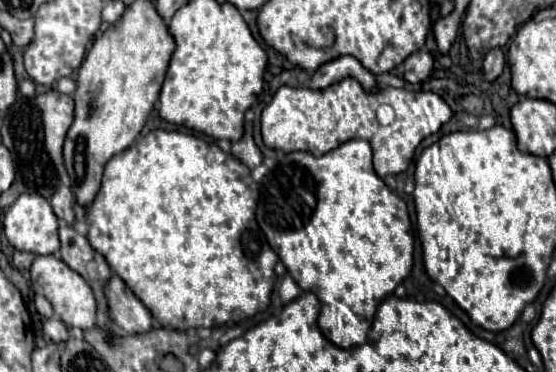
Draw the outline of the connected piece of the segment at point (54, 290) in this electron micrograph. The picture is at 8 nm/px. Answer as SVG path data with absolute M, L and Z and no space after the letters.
M36 256L30 268L30 282L36 294L42 294L50 304L54 314L72 328L88 330L96 322L96 300L88 282L74 270L70 270L58 256Z

